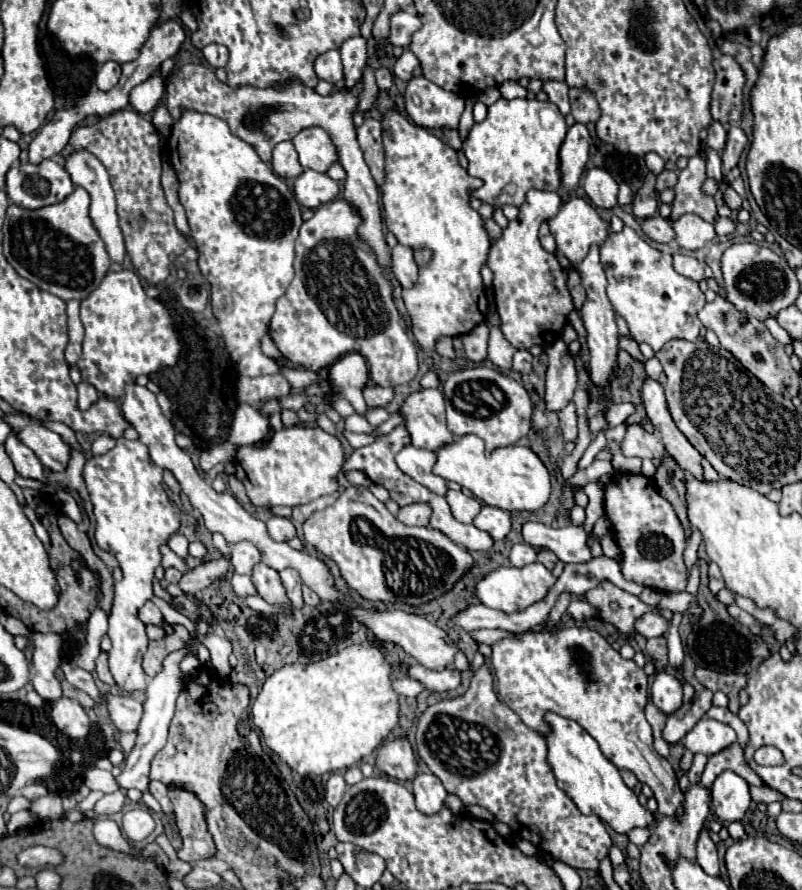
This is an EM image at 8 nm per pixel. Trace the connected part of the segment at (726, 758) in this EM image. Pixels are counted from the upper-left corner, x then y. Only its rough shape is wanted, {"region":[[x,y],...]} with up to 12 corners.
{"region":[[742,747],[710,755],[700,783],[710,789],[722,771],[734,771],[750,785],[762,779],[744,761]]}

